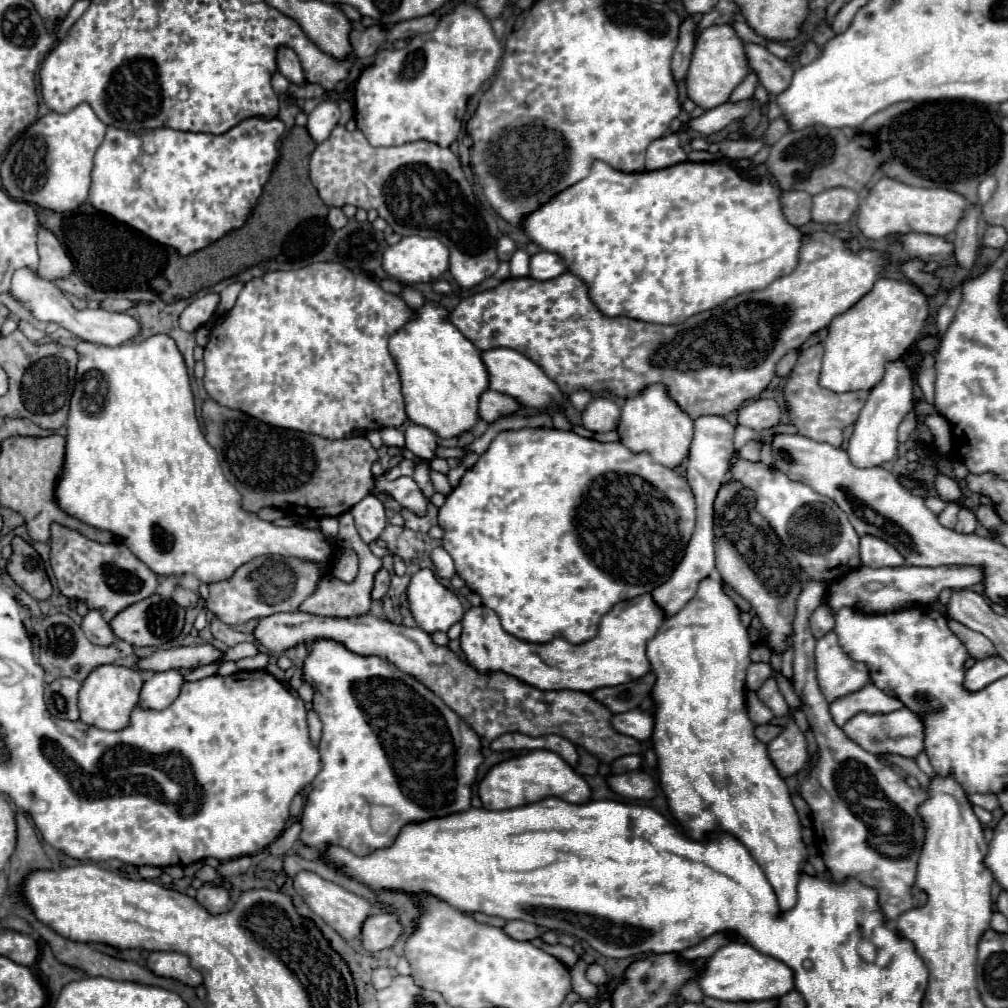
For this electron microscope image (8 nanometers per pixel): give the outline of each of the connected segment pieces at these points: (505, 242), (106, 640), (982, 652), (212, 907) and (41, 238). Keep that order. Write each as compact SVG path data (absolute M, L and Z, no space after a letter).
M500 236L496 250L498 250L498 258L500 260L510 260L512 254L514 254L514 250L516 250L516 246L514 246L514 242L508 236Z
M88 610L86 616L82 616L80 626L82 626L86 638L90 638L90 642L94 642L98 646L108 646L110 642L114 642L114 632L104 622L104 618L100 616L98 610Z
M948 622L948 628L952 630L954 636L960 638L960 642L966 646L968 654L974 658L974 660L984 660L984 658L990 658L990 656L996 656L996 650L994 650L994 644L974 632L974 630L966 630L966 626L958 626L958 622Z
M206 882L198 894L196 900L202 908L206 908L210 914L222 914L230 910L230 894L224 888L216 888L210 882Z
M38 226L38 256L40 256L38 274L42 274L42 278L58 280L72 274L72 262L68 254L64 252L56 236L44 226Z

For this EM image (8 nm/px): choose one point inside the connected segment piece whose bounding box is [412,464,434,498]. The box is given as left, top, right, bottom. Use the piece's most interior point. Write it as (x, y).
(421, 476)

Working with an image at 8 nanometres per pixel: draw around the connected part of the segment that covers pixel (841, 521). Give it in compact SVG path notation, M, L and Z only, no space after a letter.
M738 452L730 456L728 462L732 470L732 478L738 480L744 488L754 492L754 510L762 514L782 544L794 552L798 564L806 570L810 578L818 580L834 580L842 572L850 568L858 568L858 534L850 522L846 522L846 514L834 506L828 498L816 494L810 486L802 482L790 480L784 472L774 470L774 466L766 466L762 462L750 462L740 458Z

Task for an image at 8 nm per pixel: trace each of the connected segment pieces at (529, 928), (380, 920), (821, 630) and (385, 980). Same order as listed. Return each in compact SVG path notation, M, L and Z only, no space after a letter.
M510 920L504 926L506 934L516 938L516 940L534 940L540 936L540 928L534 926L532 922L522 922L522 920Z
M370 914L362 924L360 942L364 950L374 954L384 948L390 948L400 934L402 928L392 914Z
M828 604L818 606L810 616L810 630L816 638L822 638L822 634L828 634L834 628L834 614Z
M378 968L378 970L374 970L374 986L376 988L384 988L384 986L388 986L390 982L392 982L392 976L394 976L394 970L390 970L390 968Z

